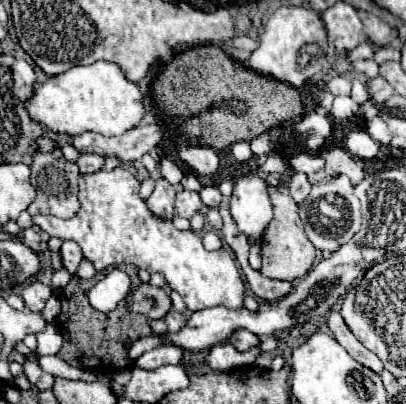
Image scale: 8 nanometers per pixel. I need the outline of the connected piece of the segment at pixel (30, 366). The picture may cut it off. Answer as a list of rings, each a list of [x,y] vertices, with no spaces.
[[[25,360],[23,370],[25,370],[27,380],[29,380],[33,386],[37,386],[37,380],[55,380],[51,374],[43,372],[43,370],[41,370],[41,366],[39,366],[35,360]]]

